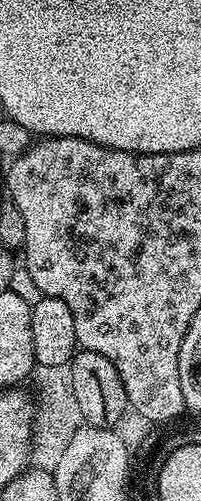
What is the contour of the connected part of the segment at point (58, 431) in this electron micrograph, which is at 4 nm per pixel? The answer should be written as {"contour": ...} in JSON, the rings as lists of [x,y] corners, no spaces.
{"contour":[[[36,364],[31,374],[31,381],[34,381],[37,389],[37,393],[35,392],[37,402],[34,410],[30,466],[52,472],[57,468],[75,432],[85,424],[83,411],[76,402],[70,364],[60,364],[56,367],[43,367]]]}

